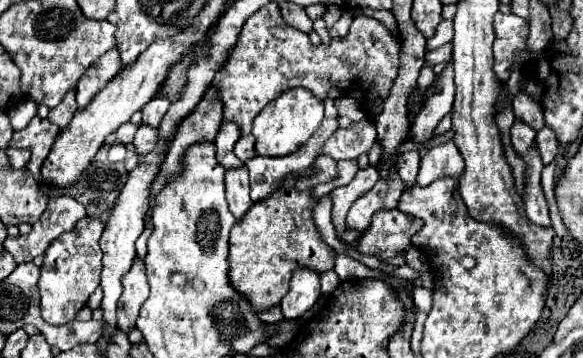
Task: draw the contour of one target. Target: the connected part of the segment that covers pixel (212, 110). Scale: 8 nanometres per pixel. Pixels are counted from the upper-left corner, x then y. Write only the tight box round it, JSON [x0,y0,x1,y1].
[152,85,222,205]

